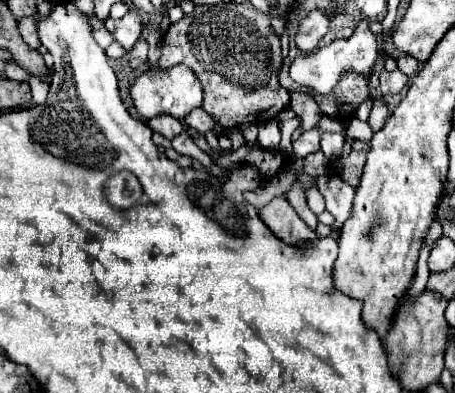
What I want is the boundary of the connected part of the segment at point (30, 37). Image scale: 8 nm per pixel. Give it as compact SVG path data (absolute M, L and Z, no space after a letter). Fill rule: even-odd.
M25 17L25 19L19 19L17 23L19 31L21 31L21 37L25 39L25 43L31 47L31 49L37 49L41 43L39 43L39 37L37 37L37 21L33 17Z

